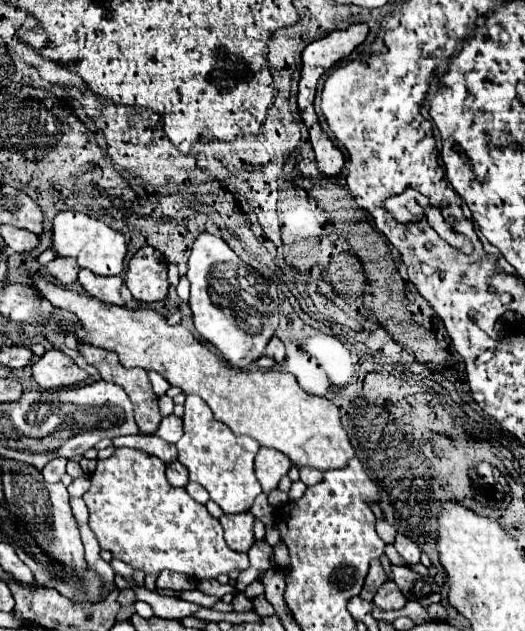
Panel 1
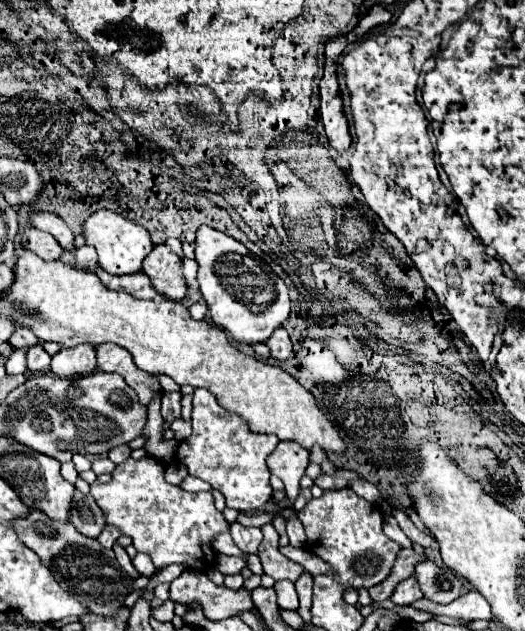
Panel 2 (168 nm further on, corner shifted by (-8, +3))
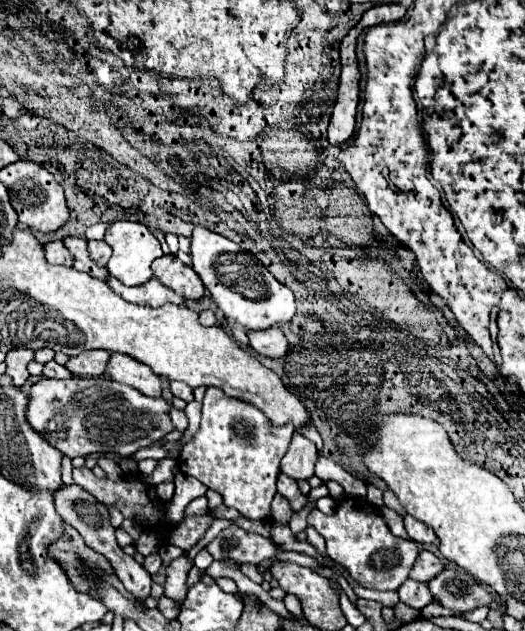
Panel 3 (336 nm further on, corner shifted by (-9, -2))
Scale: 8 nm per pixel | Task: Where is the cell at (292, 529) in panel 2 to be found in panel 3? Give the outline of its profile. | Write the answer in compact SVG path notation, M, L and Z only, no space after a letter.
M294 435L288 453L282 459L282 473L298 479L310 479L314 475L314 465L318 459L318 449L316 445L302 437L302 435Z

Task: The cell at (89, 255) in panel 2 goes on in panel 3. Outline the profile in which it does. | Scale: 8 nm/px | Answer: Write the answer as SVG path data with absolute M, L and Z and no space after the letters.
M88 241L88 251L90 251L90 257L98 263L98 265L106 265L112 251L110 251L110 245L106 241Z

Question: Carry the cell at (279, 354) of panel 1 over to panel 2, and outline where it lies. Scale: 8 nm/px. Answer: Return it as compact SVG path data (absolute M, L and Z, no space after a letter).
M277 328L265 344L269 346L273 358L277 358L277 360L285 360L291 354L291 340L289 340L289 334L285 328Z

